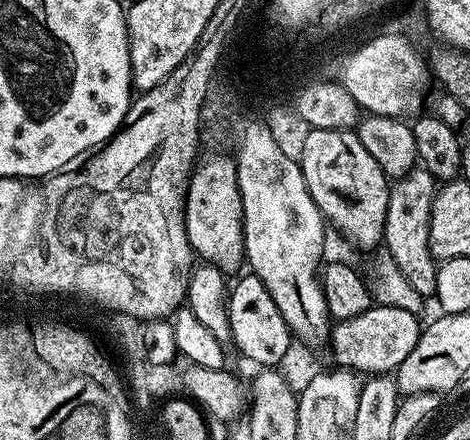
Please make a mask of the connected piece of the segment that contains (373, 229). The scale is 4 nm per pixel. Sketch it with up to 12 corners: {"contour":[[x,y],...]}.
{"contour":[[311,128],[299,163],[325,222],[385,236],[391,182],[356,131]]}

